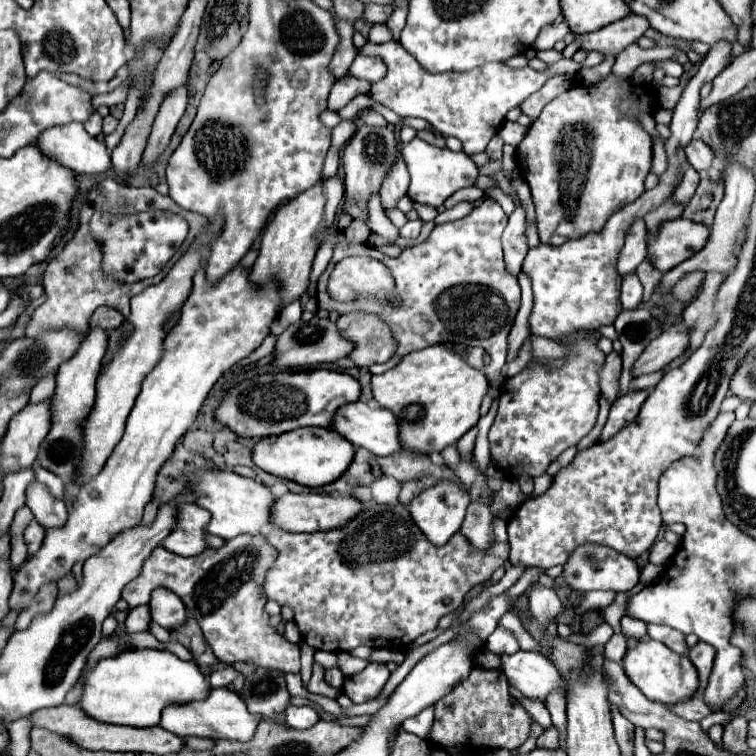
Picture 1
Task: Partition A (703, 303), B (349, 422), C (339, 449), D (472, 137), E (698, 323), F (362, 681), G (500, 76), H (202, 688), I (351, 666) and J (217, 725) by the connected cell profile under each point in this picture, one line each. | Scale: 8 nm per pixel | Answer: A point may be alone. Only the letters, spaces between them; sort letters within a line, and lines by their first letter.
A E
B
C
D G
F
H
I
J

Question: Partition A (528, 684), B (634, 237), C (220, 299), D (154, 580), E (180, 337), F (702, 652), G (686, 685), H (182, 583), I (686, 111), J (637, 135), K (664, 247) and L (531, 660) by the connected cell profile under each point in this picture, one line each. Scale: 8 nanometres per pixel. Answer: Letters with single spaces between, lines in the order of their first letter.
A L
B
C E
D H
F
G
I
J
K

